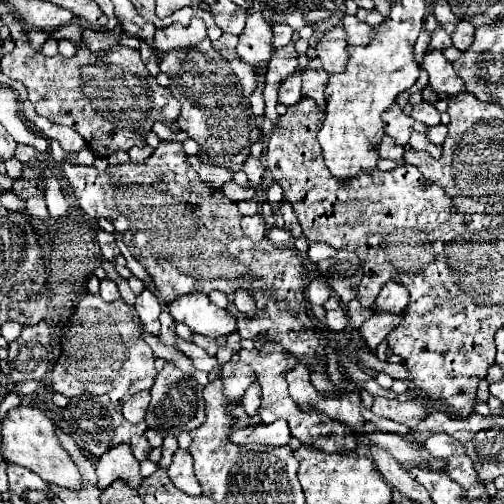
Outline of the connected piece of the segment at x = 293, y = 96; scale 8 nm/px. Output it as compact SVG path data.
M290 75L288 79L284 79L278 87L278 101L282 105L294 105L298 103L298 99L302 99L302 93L300 93L300 75Z

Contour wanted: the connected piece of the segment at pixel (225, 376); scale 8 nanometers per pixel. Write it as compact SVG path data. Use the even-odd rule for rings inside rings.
M228 361L222 367L222 383L224 383L224 397L230 401L242 403L242 397L250 383L254 383L254 373L250 373L250 365L238 361Z

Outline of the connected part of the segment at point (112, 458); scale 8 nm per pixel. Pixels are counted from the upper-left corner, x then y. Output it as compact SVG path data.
M124 443L100 455L96 465L96 475L98 475L98 489L106 489L116 479L126 481L128 487L136 489L142 481L140 463L134 459L130 445Z

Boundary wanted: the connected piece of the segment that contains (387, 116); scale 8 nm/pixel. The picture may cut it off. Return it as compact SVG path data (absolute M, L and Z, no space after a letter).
M398 103L390 105L390 109L386 109L386 111L382 113L382 123L384 123L386 135L390 135L398 145L404 145L404 147L408 145L408 139L410 139L410 133L414 131L414 127L416 127L416 131L420 131L420 133L426 133L426 129L428 129L428 127L424 127L420 121L414 123L412 117L404 115L404 113L402 113L402 107L400 107Z

